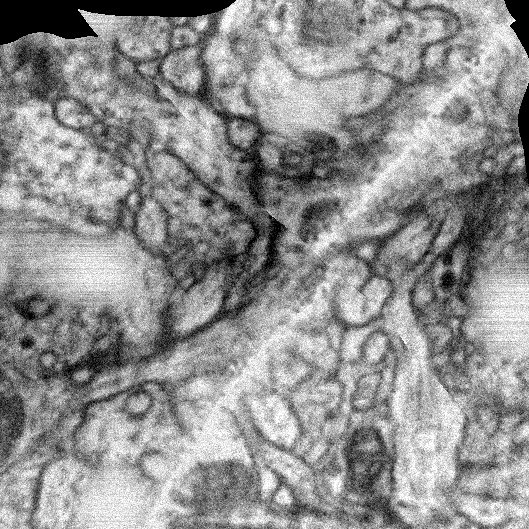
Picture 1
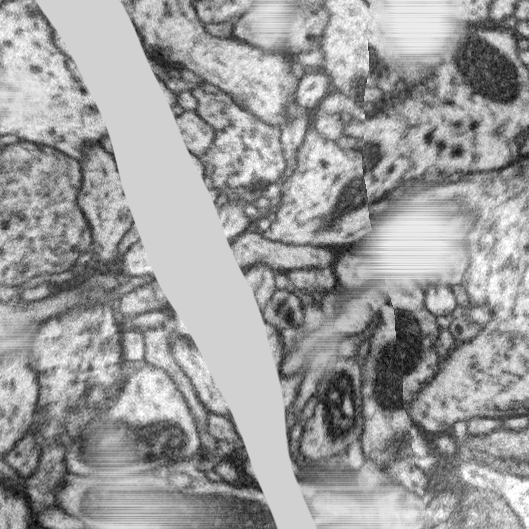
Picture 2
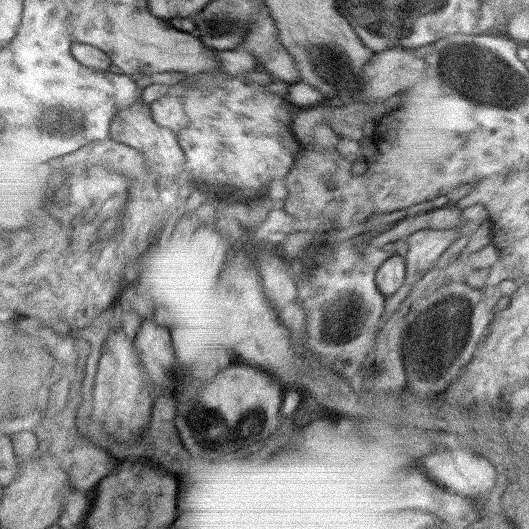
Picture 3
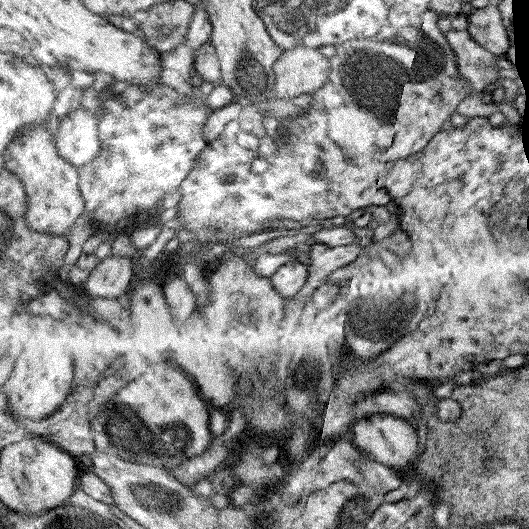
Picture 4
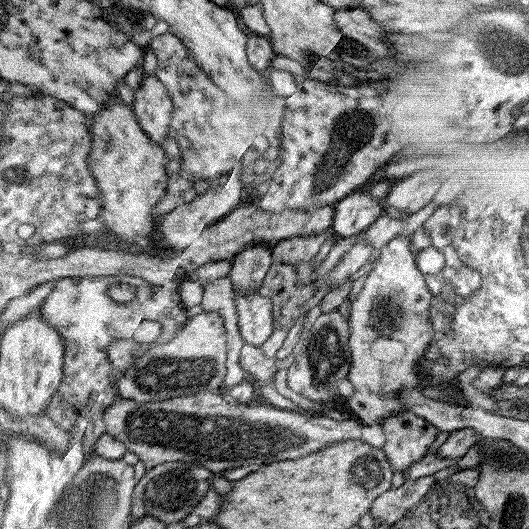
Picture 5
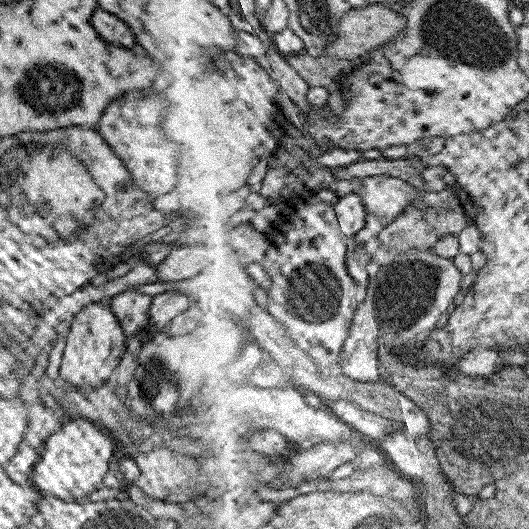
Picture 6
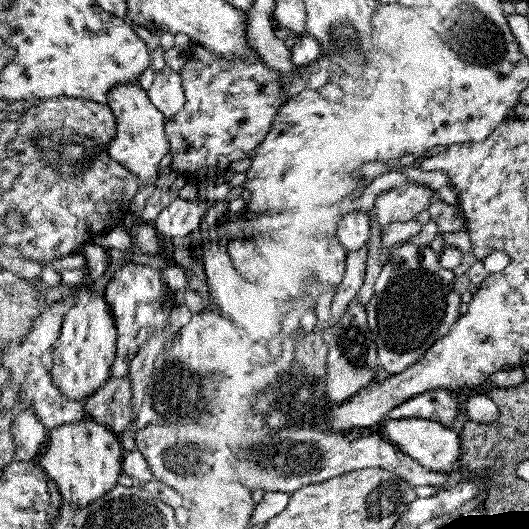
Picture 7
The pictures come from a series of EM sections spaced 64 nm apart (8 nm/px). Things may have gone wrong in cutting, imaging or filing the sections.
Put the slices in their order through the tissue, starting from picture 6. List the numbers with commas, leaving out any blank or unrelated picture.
6, 3, 4, 7, 2, 5, 1

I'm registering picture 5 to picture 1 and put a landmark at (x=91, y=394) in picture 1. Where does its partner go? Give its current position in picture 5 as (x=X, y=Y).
(x=63, y=269)

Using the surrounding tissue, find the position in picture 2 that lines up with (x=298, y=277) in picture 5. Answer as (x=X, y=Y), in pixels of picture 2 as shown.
(x=306, y=312)

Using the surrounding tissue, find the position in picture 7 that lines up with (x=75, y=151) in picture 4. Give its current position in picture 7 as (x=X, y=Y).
(x=164, y=99)

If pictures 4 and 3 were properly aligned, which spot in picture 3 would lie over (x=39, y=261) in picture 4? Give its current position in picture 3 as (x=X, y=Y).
(x=146, y=224)

